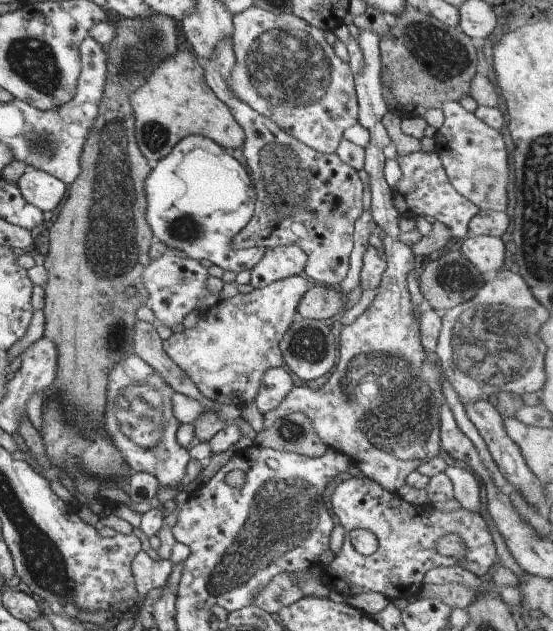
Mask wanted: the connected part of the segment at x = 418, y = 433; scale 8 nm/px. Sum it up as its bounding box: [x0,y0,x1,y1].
[264,31,445,492]

